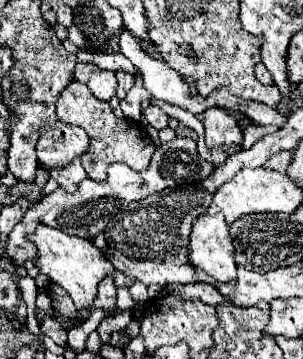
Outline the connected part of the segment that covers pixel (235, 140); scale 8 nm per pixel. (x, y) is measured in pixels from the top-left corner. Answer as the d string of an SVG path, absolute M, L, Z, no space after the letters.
M212 106L204 112L204 128L206 128L206 144L210 148L234 154L236 146L242 142L238 122L232 118L230 112L218 106Z

